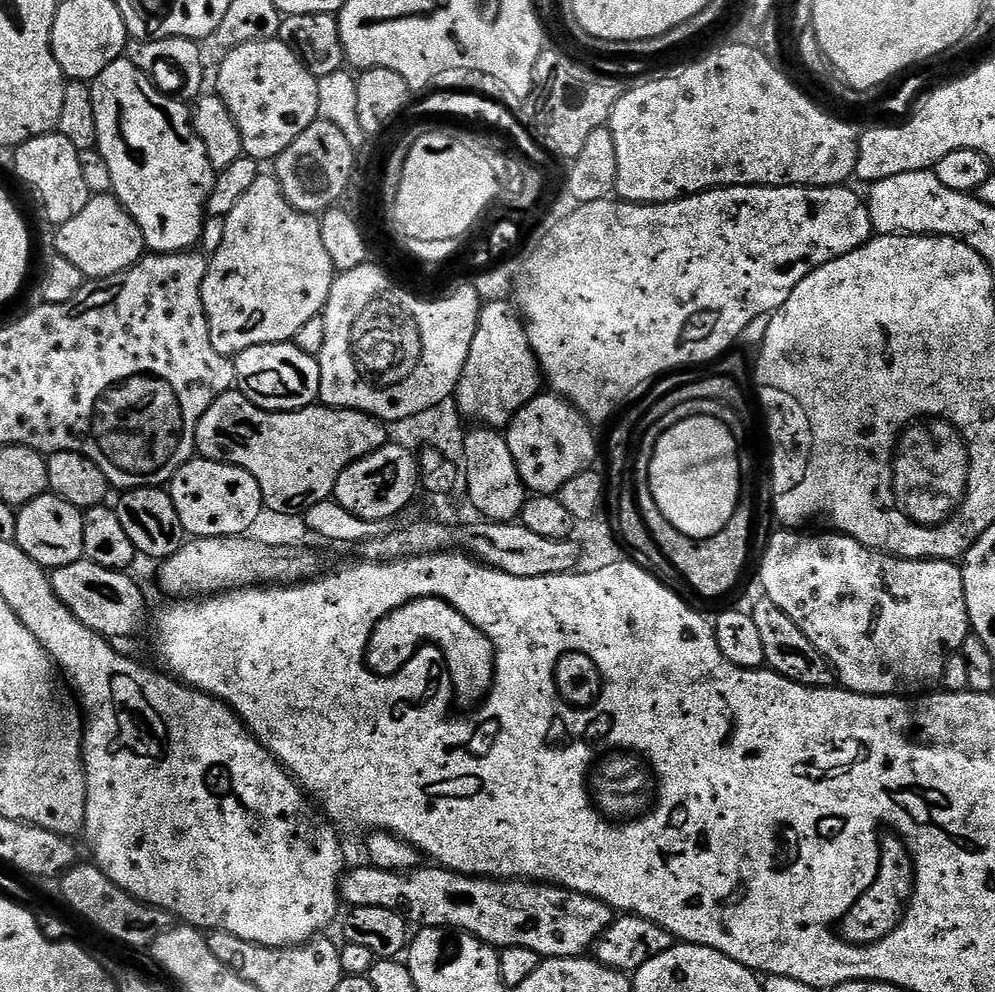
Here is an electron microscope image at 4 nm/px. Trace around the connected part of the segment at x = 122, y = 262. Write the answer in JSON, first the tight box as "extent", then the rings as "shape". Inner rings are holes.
{"extent":[55,195,146,282],"shape":[[[115,195],[92,196],[86,210],[78,214],[78,218],[70,218],[70,222],[59,225],[56,232],[55,251],[70,266],[78,266],[89,281],[103,282],[127,272],[146,254],[144,235]]]}

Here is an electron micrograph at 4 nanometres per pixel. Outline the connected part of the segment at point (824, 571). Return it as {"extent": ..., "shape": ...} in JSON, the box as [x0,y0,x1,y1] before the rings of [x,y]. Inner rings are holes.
{"extent":[760,530,970,698],"shape":[[[779,530],[768,540],[768,549],[760,560],[760,584],[764,587],[763,595],[778,610],[782,610],[806,634],[806,638],[822,654],[832,666],[835,679],[850,692],[863,696],[899,696],[916,698],[928,694],[941,683],[946,662],[957,655],[964,647],[964,639],[970,634],[968,611],[966,610],[966,590],[964,574],[959,563],[950,560],[903,560],[901,556],[890,556],[887,552],[878,552],[874,548],[866,548],[854,538],[839,534],[828,536],[804,536],[800,530]]]}

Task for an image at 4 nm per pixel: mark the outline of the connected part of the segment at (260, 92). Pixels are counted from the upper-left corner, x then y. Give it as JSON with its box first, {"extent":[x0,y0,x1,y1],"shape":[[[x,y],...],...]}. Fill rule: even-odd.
{"extent":[215,40,320,162],"shape":[[[259,40],[258,42],[246,42],[237,48],[229,48],[223,53],[224,61],[216,72],[215,95],[230,112],[230,118],[234,118],[234,126],[238,128],[238,134],[242,136],[244,155],[257,162],[274,162],[287,150],[290,142],[306,130],[316,121],[320,115],[318,110],[318,86],[319,80],[315,80],[306,70],[306,66],[298,58],[298,54],[290,46],[286,46],[279,40]]]}

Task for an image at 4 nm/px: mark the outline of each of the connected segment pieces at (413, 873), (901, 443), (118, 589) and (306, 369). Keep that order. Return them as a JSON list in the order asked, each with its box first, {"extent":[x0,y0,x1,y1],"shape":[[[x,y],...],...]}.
[{"extent":[340,866,614,958],"shape":[[[439,866],[417,867],[401,874],[391,868],[352,868],[341,875],[340,899],[349,909],[385,908],[403,914],[413,925],[426,928],[447,928],[459,930],[476,936],[484,944],[490,944],[499,950],[502,948],[525,948],[534,950],[542,958],[570,958],[584,956],[595,945],[597,938],[610,927],[614,919],[613,909],[600,900],[583,896],[577,892],[569,892],[566,888],[557,888],[555,884],[543,882],[525,882],[519,878],[514,880],[494,880],[462,876],[449,872]]]},{"extent":[890,414,970,520],"shape":[[[934,414],[912,416],[894,434],[896,444],[890,448],[890,480],[900,516],[912,512],[918,520],[938,520],[956,504],[962,490],[970,492],[970,484],[964,484],[964,476],[970,476],[966,472],[966,454],[958,438],[940,426],[946,422],[940,418]]]},{"extent":[51,560,144,637],"shape":[[[79,560],[51,573],[52,589],[60,601],[90,630],[105,637],[132,636],[144,624],[144,592],[131,580],[128,572],[106,570],[89,560]]]},{"extent":[234,342,320,412],"shape":[[[294,342],[250,346],[250,350],[235,357],[234,363],[236,366],[235,387],[250,403],[264,412],[297,412],[303,408],[311,408],[319,401],[320,361],[317,357],[303,352]]]}]

